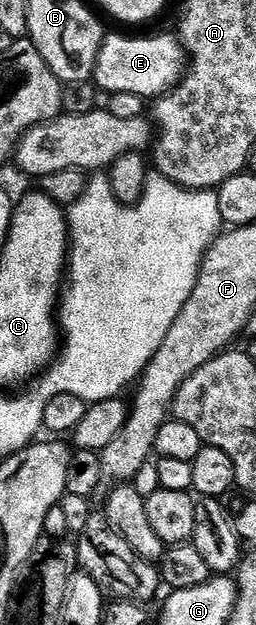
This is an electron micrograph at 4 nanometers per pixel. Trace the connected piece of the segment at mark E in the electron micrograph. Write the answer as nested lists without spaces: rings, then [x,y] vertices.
[[[106,34],[105,40],[101,42],[99,57],[95,61],[92,82],[98,83],[105,93],[135,93],[146,101],[156,100],[167,94],[181,82],[187,71],[187,56],[184,48],[176,38],[169,35],[145,35],[142,39],[128,39],[125,35]]]

